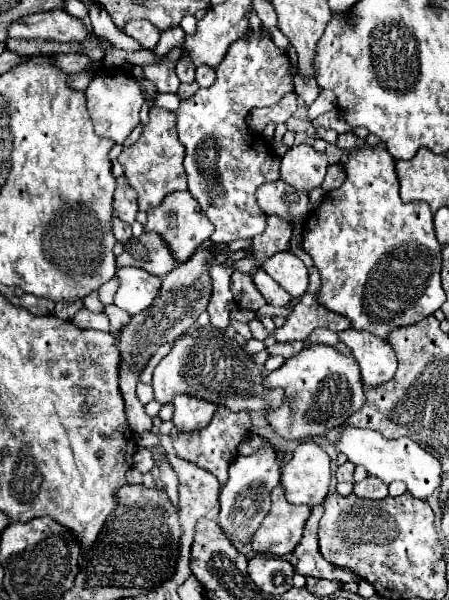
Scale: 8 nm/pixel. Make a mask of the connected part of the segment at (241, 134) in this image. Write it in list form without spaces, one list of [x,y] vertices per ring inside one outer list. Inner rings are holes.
[[[254,31],[250,39],[240,39],[232,43],[224,61],[216,67],[216,83],[208,89],[198,89],[194,97],[180,103],[176,109],[178,117],[178,135],[186,147],[184,169],[188,175],[188,191],[198,201],[202,213],[214,225],[214,233],[210,237],[212,243],[230,243],[238,239],[254,239],[254,235],[266,229],[266,215],[256,203],[256,189],[266,181],[280,179],[280,157],[270,151],[264,137],[250,135],[246,125],[248,113],[258,105],[276,105],[286,93],[294,91],[292,77],[288,73],[288,57],[266,37],[258,37]]]

